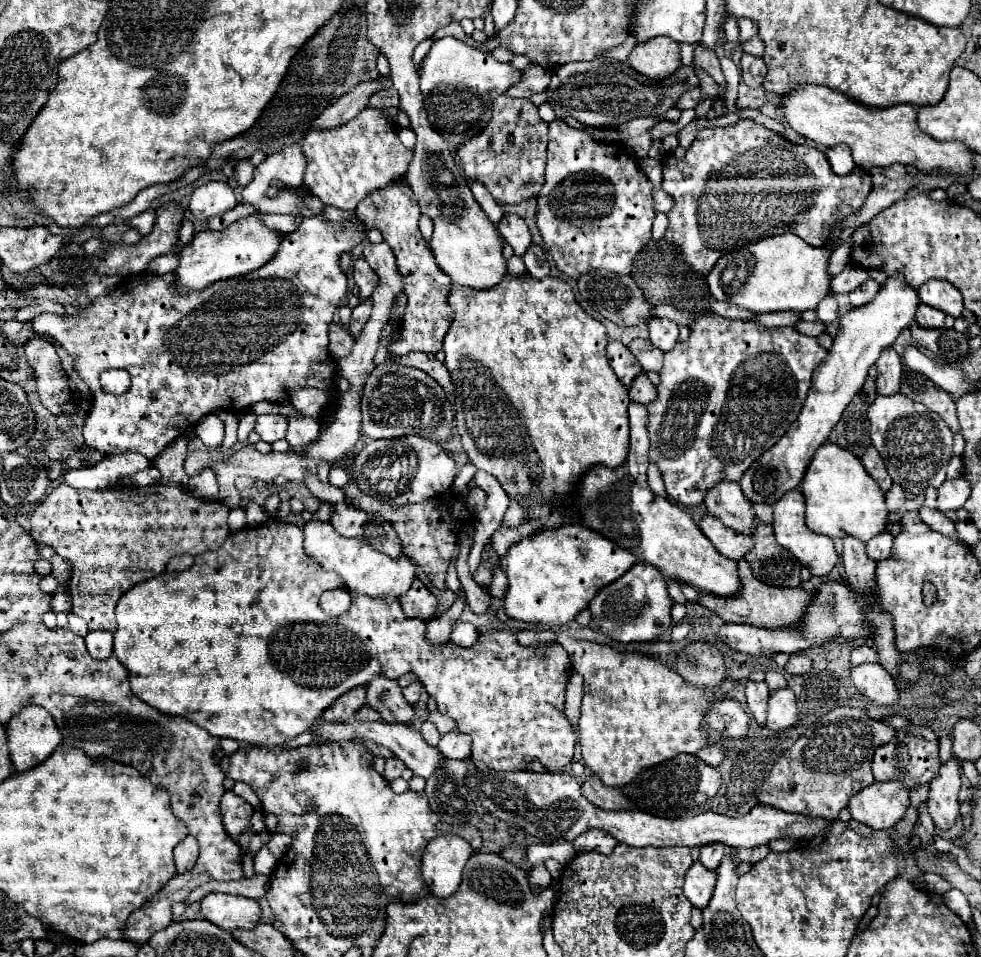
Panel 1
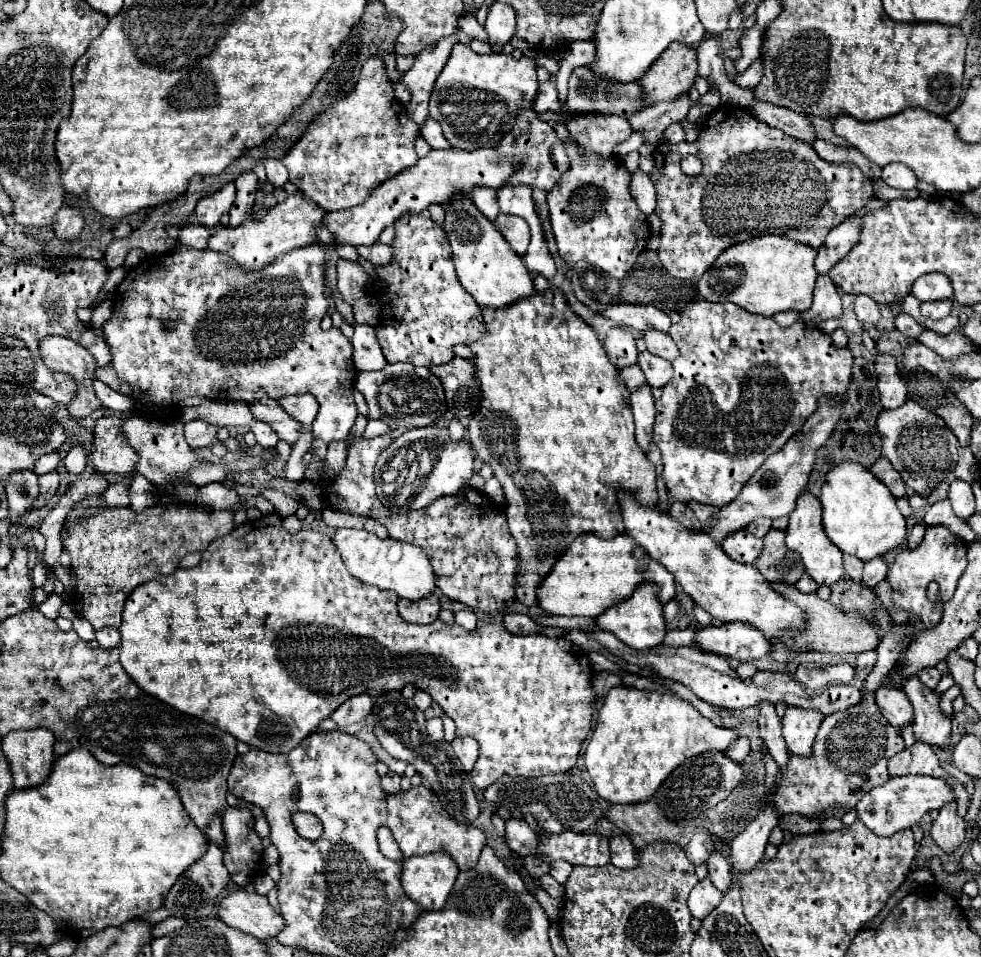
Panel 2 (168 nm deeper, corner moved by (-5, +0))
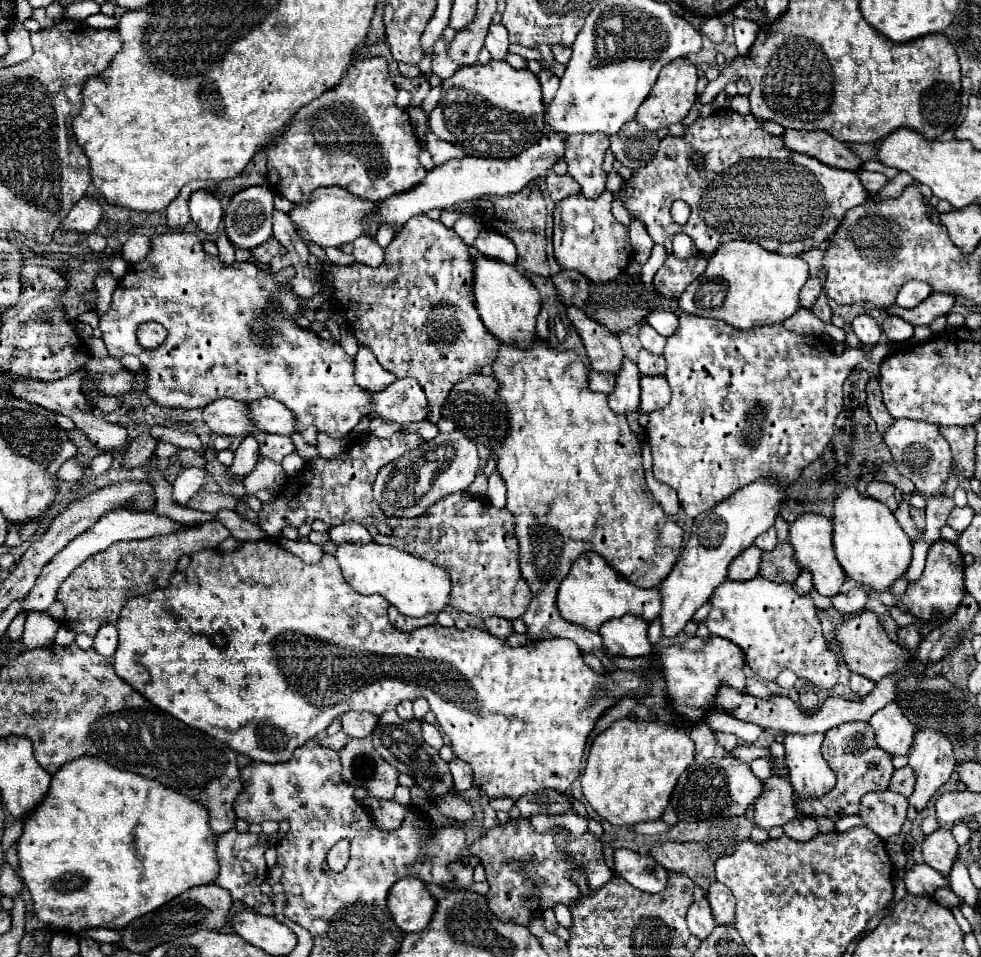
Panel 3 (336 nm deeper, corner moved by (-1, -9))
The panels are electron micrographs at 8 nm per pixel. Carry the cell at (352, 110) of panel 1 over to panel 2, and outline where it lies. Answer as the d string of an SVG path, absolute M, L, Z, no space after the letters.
M455 31L453 35L439 39L437 43L429 45L425 51L421 51L415 65L401 77L401 83L405 83L413 93L411 107L413 107L413 119L417 125L423 125L423 121L429 115L427 103L429 103L433 83L435 83L437 75L441 73L443 65L447 63L453 45L457 45L457 43L469 45L471 41L473 39L469 35L463 35L463 31Z

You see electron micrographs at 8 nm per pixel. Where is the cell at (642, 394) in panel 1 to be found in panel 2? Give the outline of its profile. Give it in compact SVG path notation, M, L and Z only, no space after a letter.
M631 365L631 367L619 369L619 377L629 387L629 391L635 391L637 387L641 387L641 383L645 383L645 375L643 375L639 365Z

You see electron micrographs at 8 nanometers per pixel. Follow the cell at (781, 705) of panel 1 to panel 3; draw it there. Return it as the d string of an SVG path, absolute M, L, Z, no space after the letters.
M787 734L785 760L795 796L823 796L835 786L835 774L821 756L823 734Z

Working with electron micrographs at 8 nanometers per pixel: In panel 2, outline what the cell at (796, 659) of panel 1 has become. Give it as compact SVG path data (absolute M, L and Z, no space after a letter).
M801 663L795 677L807 689L821 689L833 683L849 683L855 671L851 665L819 665L819 663Z

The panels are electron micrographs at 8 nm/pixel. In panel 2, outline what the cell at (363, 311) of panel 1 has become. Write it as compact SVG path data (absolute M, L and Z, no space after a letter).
M355 325L355 335L351 343L353 343L353 363L357 371L381 371L387 365L373 327Z

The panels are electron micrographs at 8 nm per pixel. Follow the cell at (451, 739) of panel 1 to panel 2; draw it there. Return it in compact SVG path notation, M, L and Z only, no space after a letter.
M455 737L451 745L453 745L453 751L455 751L457 759L461 761L463 769L469 773L469 771L473 769L475 761L479 759L479 747L477 747L477 741L471 739L471 737L463 737L463 739Z

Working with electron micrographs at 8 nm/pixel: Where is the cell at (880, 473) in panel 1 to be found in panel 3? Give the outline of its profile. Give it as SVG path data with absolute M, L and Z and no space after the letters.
M869 482L867 486L867 496L881 500L883 504L887 504L891 510L897 510L897 502L895 502L895 486L889 482Z

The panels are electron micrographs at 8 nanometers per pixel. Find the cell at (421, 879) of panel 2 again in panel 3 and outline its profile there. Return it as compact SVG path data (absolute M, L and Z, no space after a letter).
M407 876L395 882L387 898L393 920L403 932L421 932L429 928L437 906L435 902L437 900L427 890L427 884L417 880L417 876Z

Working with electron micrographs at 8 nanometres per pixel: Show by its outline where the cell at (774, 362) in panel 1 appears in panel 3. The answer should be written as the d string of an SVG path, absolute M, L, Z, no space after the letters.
M681 312L679 316L679 326L675 330L675 334L671 334L667 338L667 344L665 344L665 360L667 360L667 372L665 372L665 378L671 386L671 402L657 410L657 412L651 412L649 414L649 424L645 426L645 436L649 440L649 446L651 446L651 454L653 454L653 476L671 486L677 496L679 496L679 502L681 502L681 508L685 510L687 516L695 518L697 514L701 512L707 512L709 508L717 506L721 500L725 500L727 496L735 494L739 488L743 488L745 484L761 478L761 476L775 476L779 478L781 482L787 482L793 484L799 474L803 472L805 466L809 466L815 458L821 456L823 448L829 444L831 436L833 436L833 424L835 424L835 418L837 414L841 412L843 408L843 382L845 378L849 376L849 372L863 360L871 360L875 364L881 364L885 360L885 356L889 354L889 348L891 348L891 342L883 342L883 344L877 344L873 348L845 348L841 354L835 354L827 342L823 338L817 338L817 336L799 336L799 334L793 334L789 330L785 330L783 324L771 324L771 326L761 326L761 328L753 328L749 332L741 332L737 328L729 328L729 324L725 324L723 320L713 320L713 318L701 318L701 316L689 316L687 312Z

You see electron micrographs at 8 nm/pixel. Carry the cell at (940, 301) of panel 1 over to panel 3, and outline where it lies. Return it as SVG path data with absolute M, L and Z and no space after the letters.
M909 282L903 284L903 288L897 294L897 306L901 308L915 308L917 304L921 304L923 300L927 300L931 296L933 288L929 288L929 284L925 282Z

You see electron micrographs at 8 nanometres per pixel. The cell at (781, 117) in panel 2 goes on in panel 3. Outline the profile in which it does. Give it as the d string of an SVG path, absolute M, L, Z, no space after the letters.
M785 130L781 140L793 152L809 154L833 168L857 170L861 166L861 160L843 142L839 142L829 132L823 132L823 130L815 130L815 132Z

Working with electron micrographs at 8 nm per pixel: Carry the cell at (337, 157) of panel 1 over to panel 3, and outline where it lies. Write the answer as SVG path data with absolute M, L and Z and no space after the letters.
M385 58L355 62L335 88L295 114L283 138L269 150L269 188L293 204L307 202L317 186L339 186L363 200L379 202L419 184L425 178L425 168L417 160L421 148L407 112L395 106L395 96Z

